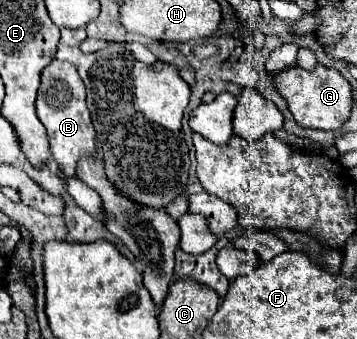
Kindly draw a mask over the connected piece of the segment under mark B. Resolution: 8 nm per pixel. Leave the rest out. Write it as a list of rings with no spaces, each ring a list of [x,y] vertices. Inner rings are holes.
[[[52,60],[42,70],[42,84],[36,98],[36,110],[40,122],[46,126],[46,136],[50,142],[50,150],[54,162],[60,172],[66,176],[74,176],[76,162],[84,154],[94,154],[96,150],[96,132],[90,120],[90,110],[86,106],[86,90],[84,82],[76,72],[76,66],[60,60]]]

